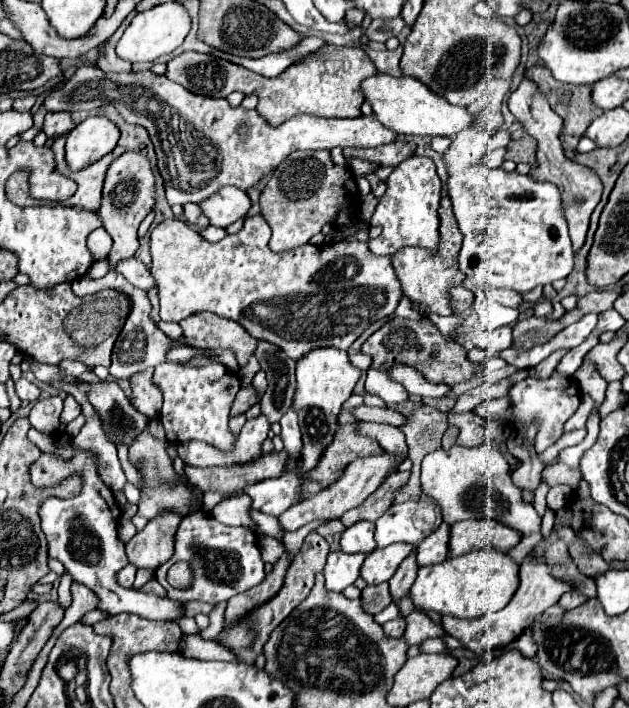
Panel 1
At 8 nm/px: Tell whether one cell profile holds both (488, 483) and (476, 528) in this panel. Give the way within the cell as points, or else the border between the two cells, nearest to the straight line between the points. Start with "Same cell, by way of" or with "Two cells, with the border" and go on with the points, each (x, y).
Two cells, with the border (454, 523), (471, 518), (493, 519), (514, 531), (518, 531), (523, 538)

